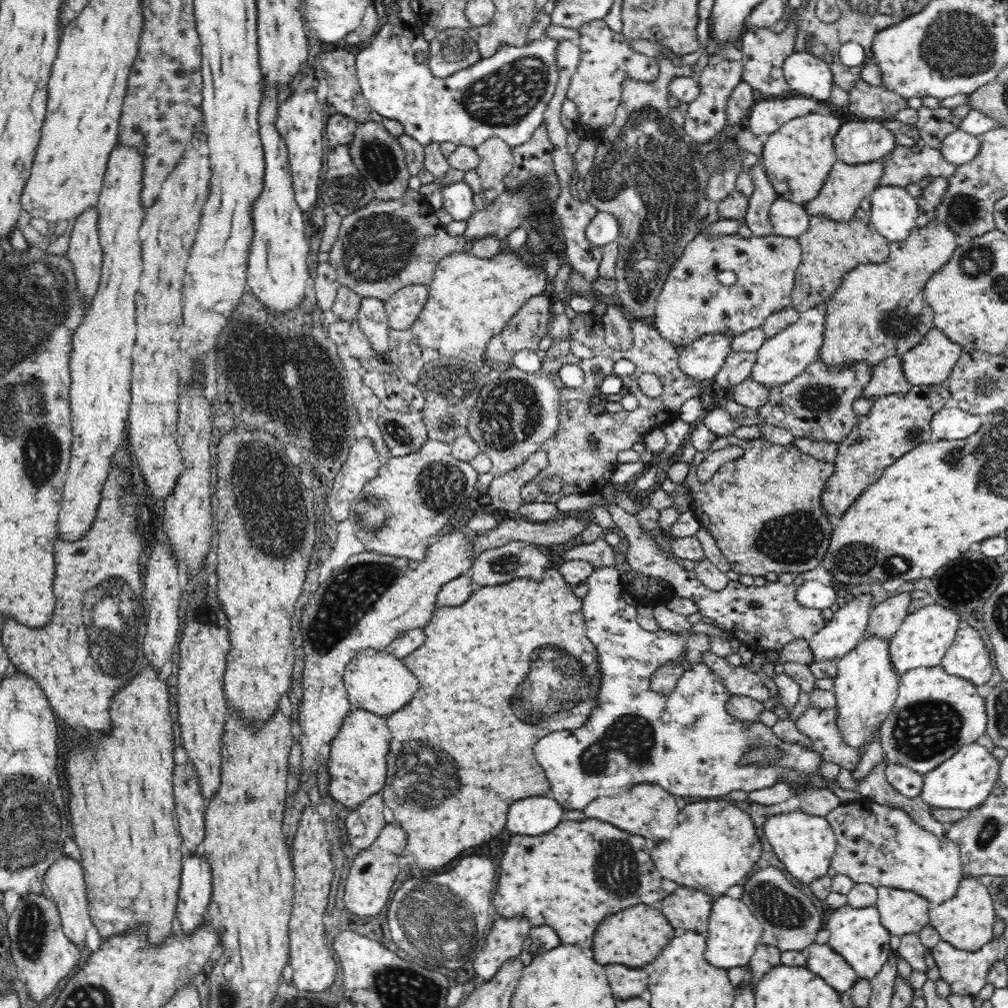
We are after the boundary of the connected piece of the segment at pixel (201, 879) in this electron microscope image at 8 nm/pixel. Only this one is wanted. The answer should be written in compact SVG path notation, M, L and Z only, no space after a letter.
M197 850L183 855L176 918L184 933L203 920L211 899L211 866L208 857Z

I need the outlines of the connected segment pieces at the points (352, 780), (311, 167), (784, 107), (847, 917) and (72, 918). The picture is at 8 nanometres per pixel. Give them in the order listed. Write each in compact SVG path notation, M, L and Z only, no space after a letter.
M353 708L331 742L330 758L326 762L330 795L352 810L371 794L380 793L385 783L390 741L391 732L385 717Z
M315 84L293 92L284 102L279 104L278 108L278 131L284 135L284 141L288 147L288 160L291 170L291 181L296 201L304 214L311 216L317 210L317 192L320 178L320 168L322 168L322 152L324 146L322 142L322 130L324 130L324 113L322 113L322 104L318 102Z
M791 97L760 100L750 107L747 126L762 142L785 122L800 115L822 110L818 100L808 97Z
M850 905L834 909L828 923L829 945L857 973L859 979L870 980L882 970L890 954L890 933L881 925L879 910L876 906L853 907Z
M62 855L56 862L53 862L46 870L43 876L44 889L58 907L64 933L68 934L70 939L80 947L84 947L84 938L87 930L93 922L89 915L87 886L84 880L84 867L72 856Z

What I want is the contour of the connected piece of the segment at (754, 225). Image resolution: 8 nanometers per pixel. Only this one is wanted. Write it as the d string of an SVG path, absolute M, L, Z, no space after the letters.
M760 162L750 168L750 178L754 182L754 190L752 190L752 196L749 198L746 225L751 229L752 236L766 237L773 235L770 210L772 204L778 198L778 194Z

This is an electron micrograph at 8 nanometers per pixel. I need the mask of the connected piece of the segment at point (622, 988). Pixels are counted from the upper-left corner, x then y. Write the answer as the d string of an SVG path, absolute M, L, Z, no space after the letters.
M608 964L606 974L618 998L640 996L648 988L648 974L644 968L628 968L622 964Z

